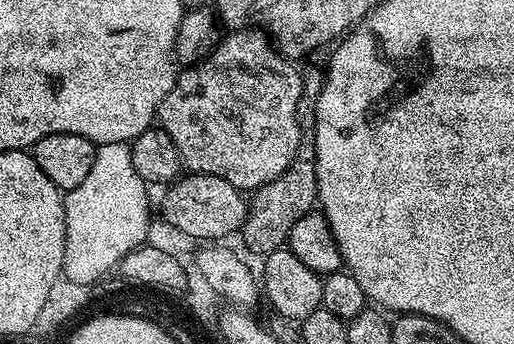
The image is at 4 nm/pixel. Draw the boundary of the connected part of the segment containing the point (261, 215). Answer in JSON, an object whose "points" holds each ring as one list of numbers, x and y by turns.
{"points":[[320,71,308,72,303,76,301,101,297,117,301,123,301,141,297,156,291,166,279,178,267,182,252,193,247,204,243,237,260,254,274,252,276,248,286,247,291,228,303,214,314,211,317,204,317,159,315,158,315,114,317,113,317,95,321,93,323,76]]}

